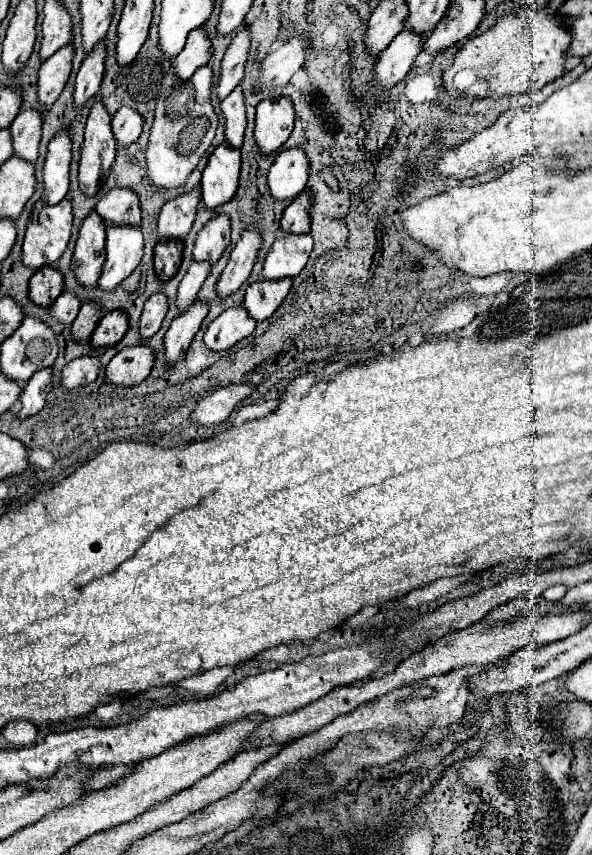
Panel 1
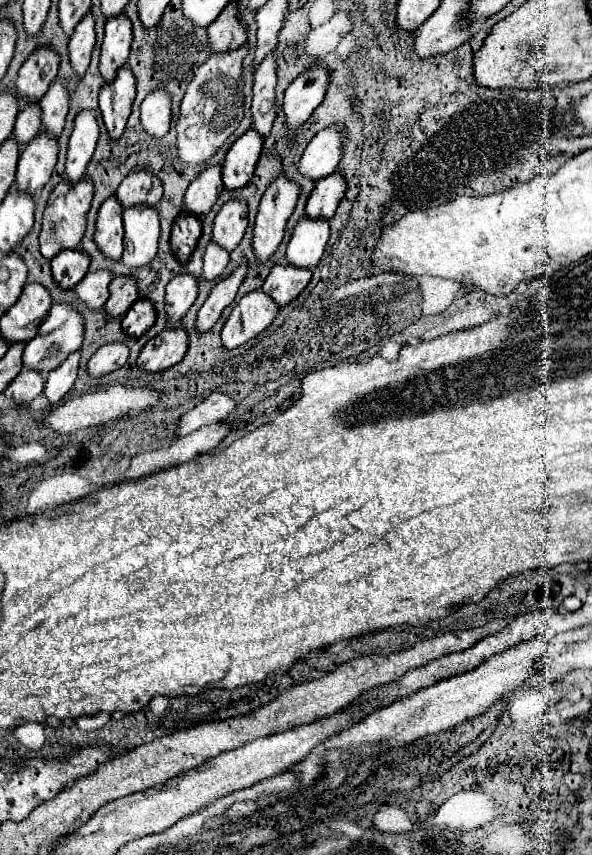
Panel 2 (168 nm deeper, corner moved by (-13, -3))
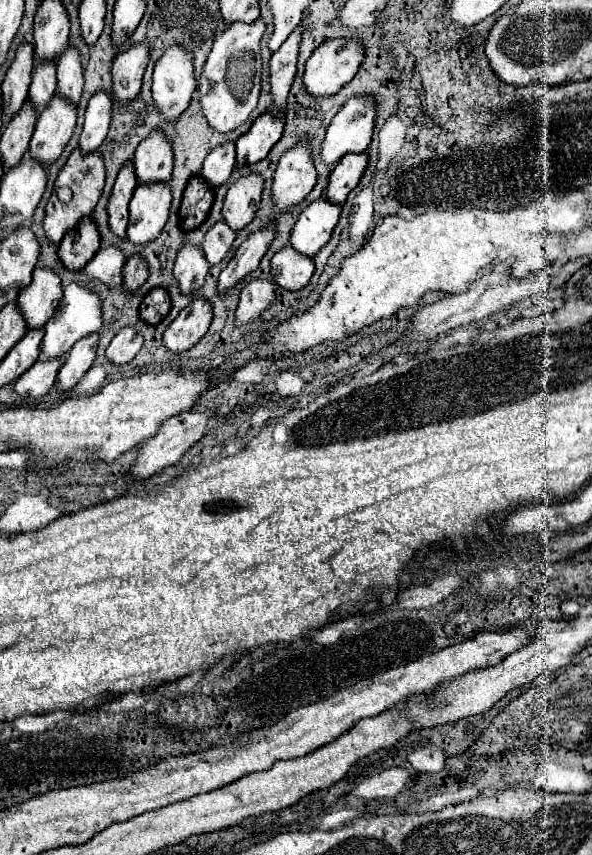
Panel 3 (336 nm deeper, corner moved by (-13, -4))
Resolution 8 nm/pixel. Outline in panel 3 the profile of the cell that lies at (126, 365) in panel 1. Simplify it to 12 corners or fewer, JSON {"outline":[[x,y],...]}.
{"outline":[[195,299],[165,329],[163,347],[189,351],[213,313]]}

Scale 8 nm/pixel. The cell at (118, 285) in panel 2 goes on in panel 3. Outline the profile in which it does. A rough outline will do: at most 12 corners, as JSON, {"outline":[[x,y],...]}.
{"outline":[[129,257],[123,267],[123,289],[135,293],[147,279],[147,263]]}

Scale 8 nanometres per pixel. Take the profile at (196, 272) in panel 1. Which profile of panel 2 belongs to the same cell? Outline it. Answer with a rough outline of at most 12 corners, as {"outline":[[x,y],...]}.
{"outline":[[211,240],[203,256],[203,278],[215,280],[229,252]]}

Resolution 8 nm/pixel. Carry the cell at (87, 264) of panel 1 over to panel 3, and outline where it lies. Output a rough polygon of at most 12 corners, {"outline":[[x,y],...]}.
{"outline":[[127,163],[107,205],[109,229],[125,239],[135,175]]}

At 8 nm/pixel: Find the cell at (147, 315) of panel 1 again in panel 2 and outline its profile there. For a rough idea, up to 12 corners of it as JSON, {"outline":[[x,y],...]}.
{"outline":[[177,274],[167,286],[167,328],[177,328],[197,298],[197,278]]}

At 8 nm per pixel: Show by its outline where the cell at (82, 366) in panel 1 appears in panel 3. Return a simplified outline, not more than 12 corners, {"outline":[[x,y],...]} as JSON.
{"outline":[[125,327],[113,337],[105,355],[123,365],[139,353],[141,335]]}

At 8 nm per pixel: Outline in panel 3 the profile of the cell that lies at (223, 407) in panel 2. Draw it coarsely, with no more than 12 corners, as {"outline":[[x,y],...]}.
{"outline":[[213,411],[169,417],[147,439],[131,475],[147,479],[179,459],[209,429]]}

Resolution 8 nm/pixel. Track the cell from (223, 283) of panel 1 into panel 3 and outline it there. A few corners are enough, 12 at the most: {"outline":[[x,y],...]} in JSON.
{"outline":[[307,143],[279,159],[271,185],[275,211],[299,205],[317,173]]}

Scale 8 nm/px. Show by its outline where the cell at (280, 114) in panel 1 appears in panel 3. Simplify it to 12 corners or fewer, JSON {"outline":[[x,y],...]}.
{"outline":[[325,41],[307,59],[303,87],[329,97],[363,61],[357,41]]}

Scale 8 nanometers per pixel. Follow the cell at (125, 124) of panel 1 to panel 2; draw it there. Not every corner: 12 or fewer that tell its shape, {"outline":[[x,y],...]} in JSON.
{"outline":[[157,88],[141,104],[141,124],[161,138],[171,126],[171,94]]}

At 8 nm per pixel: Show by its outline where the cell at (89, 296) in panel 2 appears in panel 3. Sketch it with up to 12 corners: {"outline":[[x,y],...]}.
{"outline":[[117,247],[99,249],[85,265],[89,279],[121,285],[125,255]]}

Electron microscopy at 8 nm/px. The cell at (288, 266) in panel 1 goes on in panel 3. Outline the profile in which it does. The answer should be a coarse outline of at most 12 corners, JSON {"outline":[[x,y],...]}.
{"outline":[[325,199],[303,209],[291,247],[313,259],[339,221]]}

